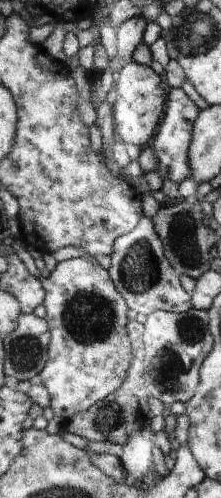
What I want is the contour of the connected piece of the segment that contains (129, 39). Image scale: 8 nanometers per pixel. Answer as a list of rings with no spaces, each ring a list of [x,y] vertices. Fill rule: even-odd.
[[[133,17],[129,21],[125,21],[115,37],[115,57],[123,59],[123,61],[131,61],[137,47],[143,43],[145,39],[145,31],[149,27],[149,19],[147,17]]]

